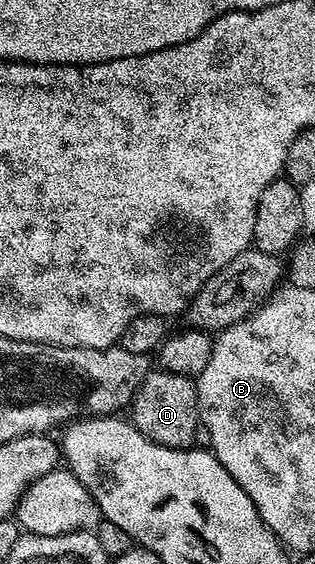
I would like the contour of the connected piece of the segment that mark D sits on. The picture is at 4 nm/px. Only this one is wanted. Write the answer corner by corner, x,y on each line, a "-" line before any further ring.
161,368
151,369
150,375
134,393
134,401
128,407
128,414
135,428
141,430
148,441
177,450
193,447
194,437
200,434
198,387
195,379

